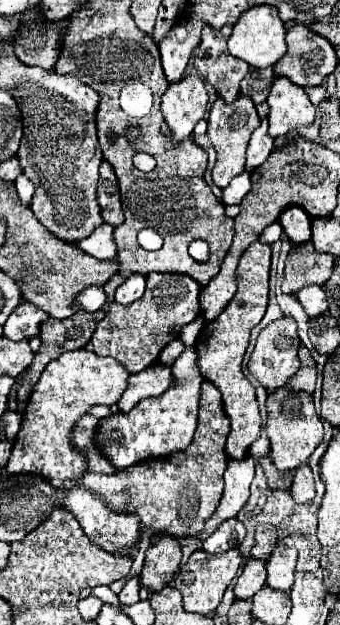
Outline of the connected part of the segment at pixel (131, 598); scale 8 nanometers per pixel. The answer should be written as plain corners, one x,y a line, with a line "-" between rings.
133,577
127,581
123,591
119,593
119,603
121,605
135,605
139,601
139,579

